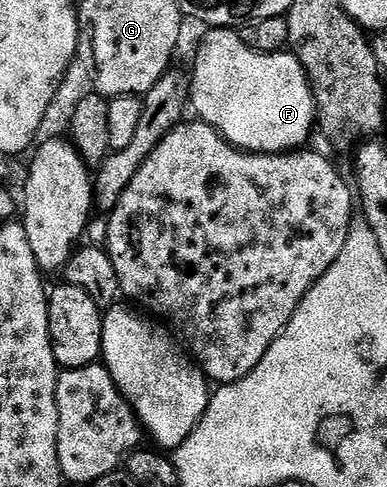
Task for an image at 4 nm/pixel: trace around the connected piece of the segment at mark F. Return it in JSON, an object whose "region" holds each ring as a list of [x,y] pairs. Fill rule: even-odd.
{"region":[[[209,28],[206,33],[191,71],[191,108],[201,115],[200,123],[209,124],[243,152],[292,152],[308,145],[309,131],[315,128],[313,88],[296,56],[251,50],[233,28]]]}

